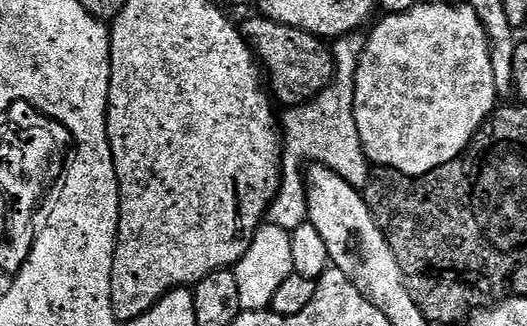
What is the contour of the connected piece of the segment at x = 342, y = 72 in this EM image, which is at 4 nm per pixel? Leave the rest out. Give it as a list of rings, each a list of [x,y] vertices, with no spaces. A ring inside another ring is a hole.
[[[363,32],[347,33],[331,42],[332,58],[336,64],[336,75],[331,85],[327,85],[308,111],[288,111],[282,117],[282,168],[280,186],[276,197],[268,207],[266,221],[289,231],[296,231],[308,220],[308,183],[306,166],[309,163],[324,165],[334,170],[339,177],[350,184],[362,187],[368,181],[370,162],[360,146],[358,123],[354,119],[354,87],[358,75],[358,63],[366,40]]]

